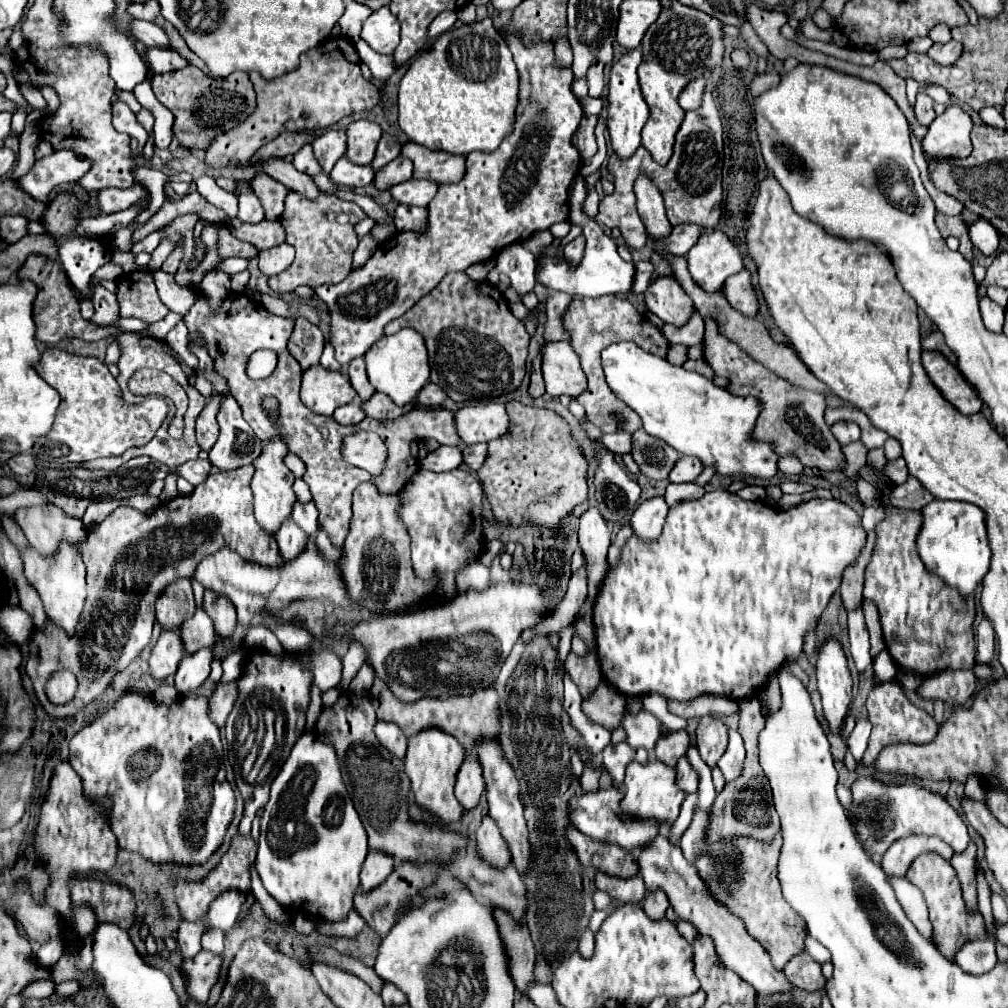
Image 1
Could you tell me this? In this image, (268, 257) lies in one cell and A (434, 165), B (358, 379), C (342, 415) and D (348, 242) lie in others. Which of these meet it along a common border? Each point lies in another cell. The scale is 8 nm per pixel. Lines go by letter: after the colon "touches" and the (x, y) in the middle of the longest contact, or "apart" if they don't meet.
A: apart
B: apart
C: apart
D: touches (291, 261)

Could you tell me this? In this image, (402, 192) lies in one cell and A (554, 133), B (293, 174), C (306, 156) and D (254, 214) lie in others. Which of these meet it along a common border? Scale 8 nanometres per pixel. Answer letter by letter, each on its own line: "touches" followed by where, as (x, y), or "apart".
A: touches (434, 196)
B: apart
C: apart
D: apart

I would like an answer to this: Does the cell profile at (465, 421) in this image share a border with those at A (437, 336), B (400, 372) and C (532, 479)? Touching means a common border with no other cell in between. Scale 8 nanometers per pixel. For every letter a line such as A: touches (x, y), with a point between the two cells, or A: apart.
A: touches (480, 400)
B: apart
C: touches (507, 425)

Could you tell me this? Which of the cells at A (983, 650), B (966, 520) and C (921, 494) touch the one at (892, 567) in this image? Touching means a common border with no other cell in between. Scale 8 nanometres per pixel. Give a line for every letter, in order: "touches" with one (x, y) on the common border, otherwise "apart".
A: touches (975, 645)
B: touches (933, 570)
C: touches (898, 506)

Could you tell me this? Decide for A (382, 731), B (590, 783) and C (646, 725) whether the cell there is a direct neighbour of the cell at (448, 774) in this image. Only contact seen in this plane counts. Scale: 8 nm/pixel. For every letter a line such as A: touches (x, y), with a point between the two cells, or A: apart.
A: touches (406, 747)
B: apart
C: apart

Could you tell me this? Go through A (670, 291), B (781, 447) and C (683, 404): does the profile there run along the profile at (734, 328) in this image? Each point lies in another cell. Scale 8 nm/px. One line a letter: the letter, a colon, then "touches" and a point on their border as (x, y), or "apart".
A: touches (683, 289)
B: touches (759, 361)
C: apart

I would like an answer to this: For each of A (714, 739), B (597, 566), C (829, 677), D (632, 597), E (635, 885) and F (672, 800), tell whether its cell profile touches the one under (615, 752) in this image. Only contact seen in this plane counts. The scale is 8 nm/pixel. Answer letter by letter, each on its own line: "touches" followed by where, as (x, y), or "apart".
A: apart
B: apart
C: apart
D: apart
E: apart
F: touches (634, 761)

